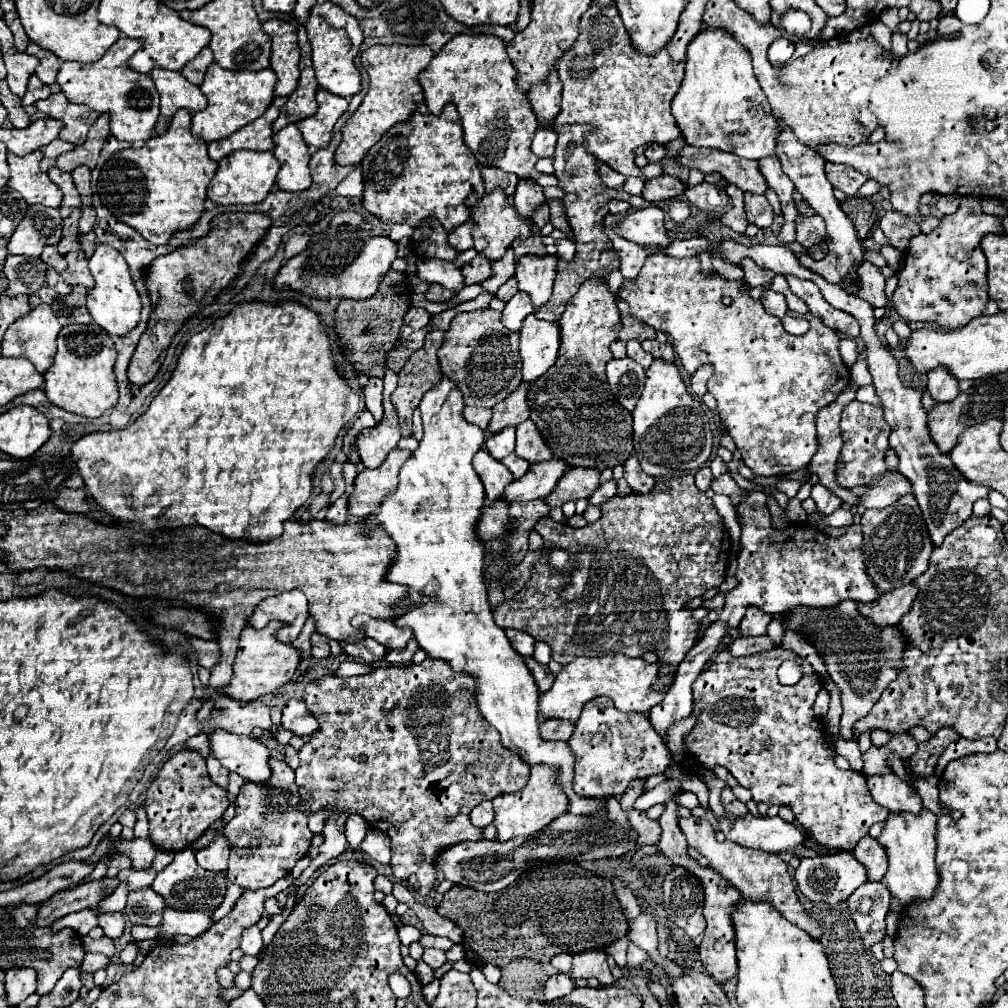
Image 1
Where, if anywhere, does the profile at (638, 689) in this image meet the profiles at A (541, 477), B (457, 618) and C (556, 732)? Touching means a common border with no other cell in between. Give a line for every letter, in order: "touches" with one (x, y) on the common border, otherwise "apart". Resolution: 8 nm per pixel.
A: apart
B: touches (537, 709)
C: touches (558, 719)

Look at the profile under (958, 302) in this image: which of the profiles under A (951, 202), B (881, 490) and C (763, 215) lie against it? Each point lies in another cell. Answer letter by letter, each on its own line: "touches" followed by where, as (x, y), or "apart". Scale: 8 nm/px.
A: touches (955, 211)
B: apart
C: apart

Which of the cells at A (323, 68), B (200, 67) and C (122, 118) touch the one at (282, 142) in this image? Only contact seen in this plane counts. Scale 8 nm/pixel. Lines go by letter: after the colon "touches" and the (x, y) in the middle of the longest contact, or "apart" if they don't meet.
A: apart
B: apart
C: apart

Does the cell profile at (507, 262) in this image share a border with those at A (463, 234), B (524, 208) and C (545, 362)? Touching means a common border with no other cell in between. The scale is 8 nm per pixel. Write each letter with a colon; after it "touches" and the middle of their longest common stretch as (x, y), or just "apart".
A: apart
B: apart
C: apart

